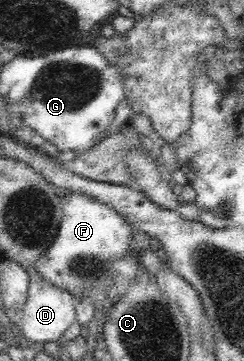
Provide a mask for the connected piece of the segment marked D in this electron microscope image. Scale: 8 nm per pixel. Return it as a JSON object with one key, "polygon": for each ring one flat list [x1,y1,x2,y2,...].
{"polygon":[[27,265,25,269,30,275,30,282,26,302,18,311,21,316,18,330,29,343,62,341,62,335,75,320,75,305,80,302,81,297,56,288,44,280,34,265]]}

